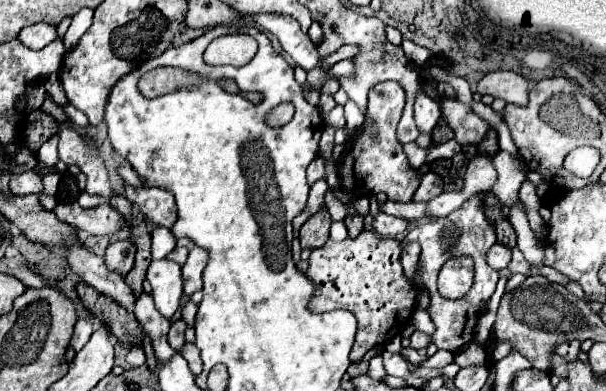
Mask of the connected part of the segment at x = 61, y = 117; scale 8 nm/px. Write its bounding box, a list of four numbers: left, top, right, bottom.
[42,97,68,123]

